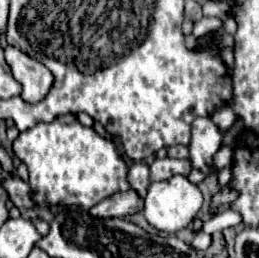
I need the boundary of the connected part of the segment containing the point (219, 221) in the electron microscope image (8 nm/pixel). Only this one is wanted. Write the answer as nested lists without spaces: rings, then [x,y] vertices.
[[[226,206],[218,211],[207,221],[204,221],[203,227],[200,231],[195,231],[194,235],[197,235],[199,232],[208,232],[213,234],[216,231],[237,226],[242,222],[242,217],[238,212],[232,210],[230,206]]]

